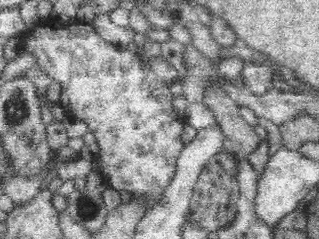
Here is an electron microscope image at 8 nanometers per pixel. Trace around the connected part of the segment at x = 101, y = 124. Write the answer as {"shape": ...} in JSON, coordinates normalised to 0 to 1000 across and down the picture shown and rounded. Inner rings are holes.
{"shape":[[[226,96],[226,105],[188,105],[188,113],[138,113],[107,109],[94,121],[75,121],[60,134],[56,213],[63,230],[82,222],[82,230],[100,230],[107,238],[103,280],[125,280],[144,314],[157,326],[157,339],[169,339],[191,360],[188,435],[207,481],[207,498],[245,494],[273,515],[279,548],[288,552],[304,577],[307,607],[313,611],[313,665],[323,678],[320,741],[335,766],[339,782],[364,795],[395,795],[408,808],[429,808],[429,816],[461,816],[467,833],[467,866],[502,833],[514,787],[533,749],[545,732],[545,707],[552,699],[552,665],[564,649],[574,594],[564,590],[558,565],[571,548],[571,523],[577,523],[574,490],[558,469],[549,469],[539,444],[542,406],[533,397],[530,364],[524,356],[505,356],[498,326],[470,289],[464,268],[451,268],[439,243],[389,205],[389,197],[367,192],[364,184],[332,172],[323,155],[304,142],[304,130],[288,113],[288,100],[263,96]]]}

